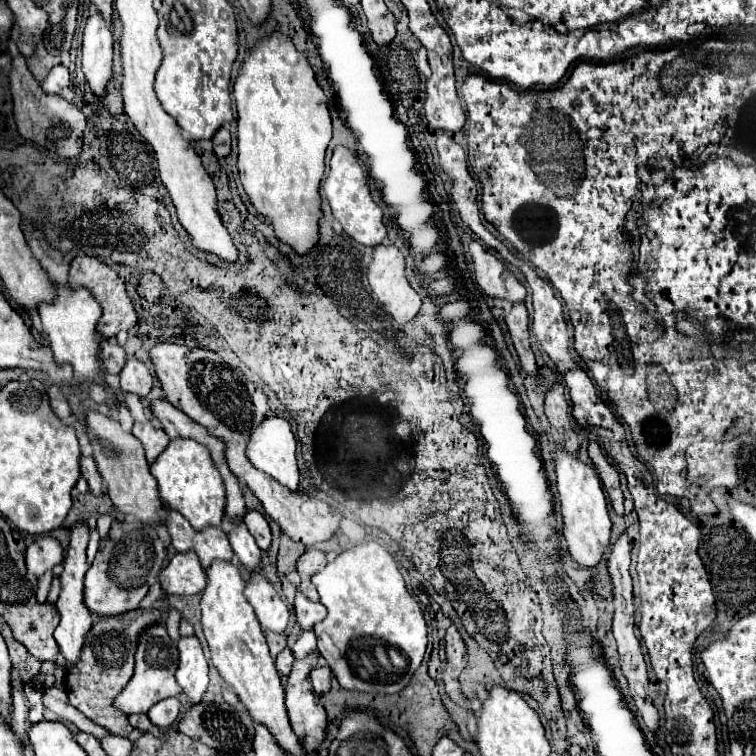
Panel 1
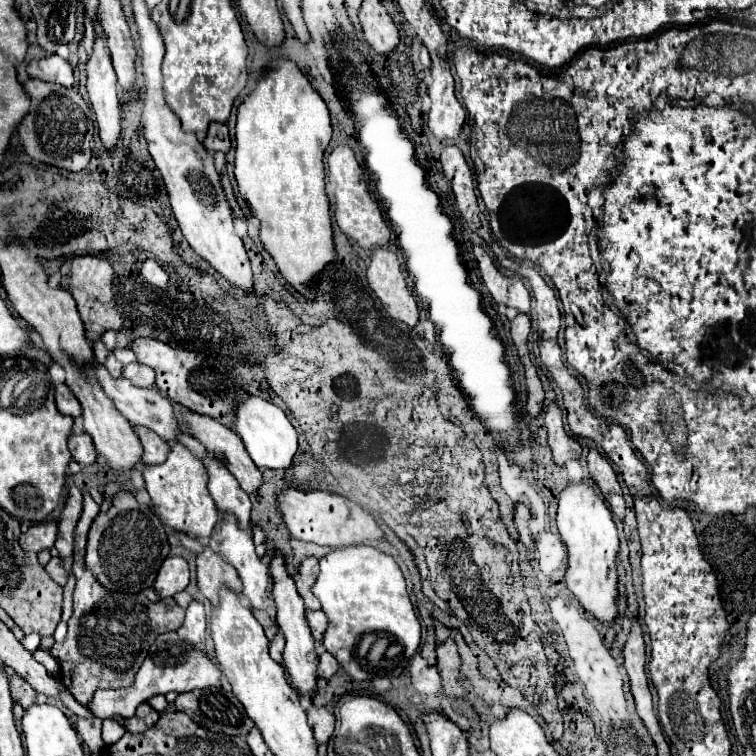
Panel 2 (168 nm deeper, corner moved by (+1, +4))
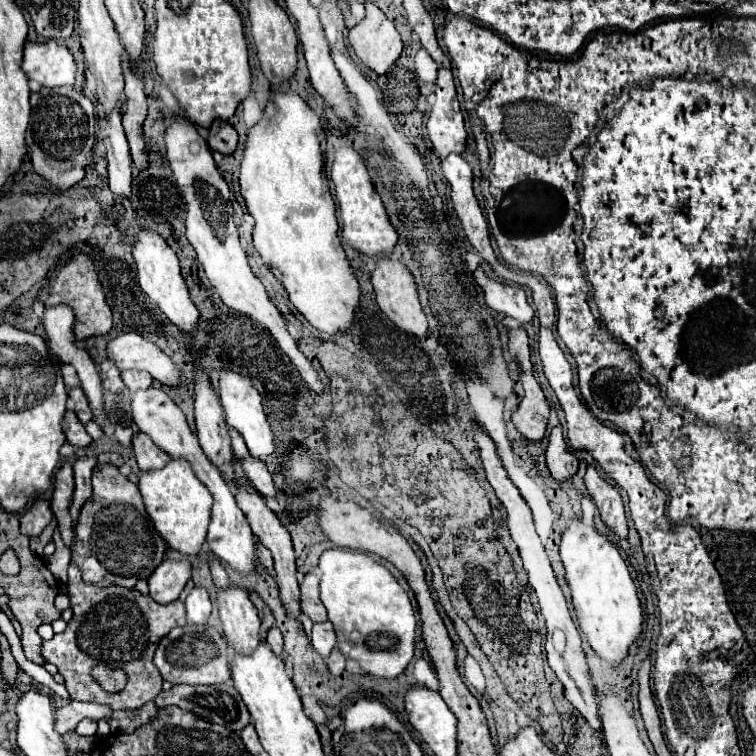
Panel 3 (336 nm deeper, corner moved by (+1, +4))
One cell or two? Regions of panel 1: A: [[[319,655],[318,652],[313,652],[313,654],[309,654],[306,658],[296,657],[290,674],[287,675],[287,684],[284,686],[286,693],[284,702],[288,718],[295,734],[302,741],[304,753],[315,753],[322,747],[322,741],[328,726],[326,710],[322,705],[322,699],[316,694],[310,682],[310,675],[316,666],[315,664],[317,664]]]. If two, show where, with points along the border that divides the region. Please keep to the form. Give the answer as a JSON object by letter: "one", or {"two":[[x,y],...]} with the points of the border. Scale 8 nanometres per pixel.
{"A":"one"}

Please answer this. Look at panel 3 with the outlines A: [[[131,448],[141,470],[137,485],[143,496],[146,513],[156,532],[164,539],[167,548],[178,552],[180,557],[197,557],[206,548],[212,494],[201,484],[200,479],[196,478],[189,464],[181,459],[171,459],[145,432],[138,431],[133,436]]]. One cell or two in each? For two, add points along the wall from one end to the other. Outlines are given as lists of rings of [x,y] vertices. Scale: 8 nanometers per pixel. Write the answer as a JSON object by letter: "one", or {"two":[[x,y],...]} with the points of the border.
{"A":{"two":[[171,459],[159,468],[141,471]]}}

